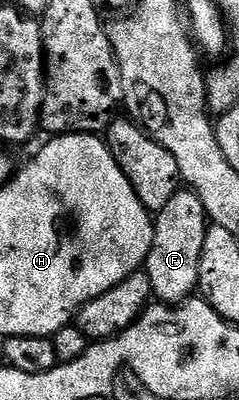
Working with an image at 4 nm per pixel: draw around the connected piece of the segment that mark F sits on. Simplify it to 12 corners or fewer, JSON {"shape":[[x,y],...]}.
{"shape":[[178,189],[156,212],[143,270],[154,296],[198,290],[207,216]]}

